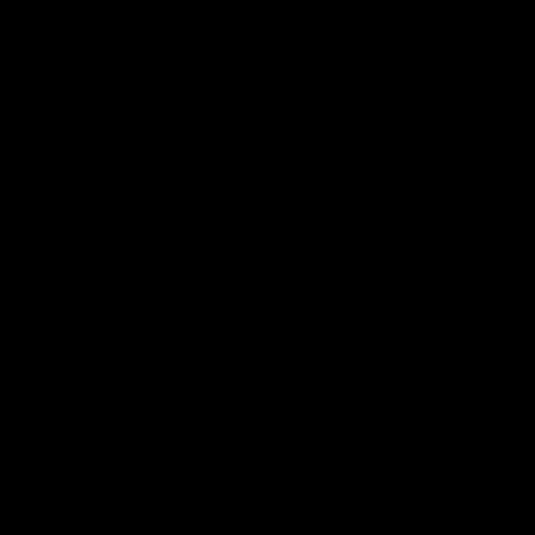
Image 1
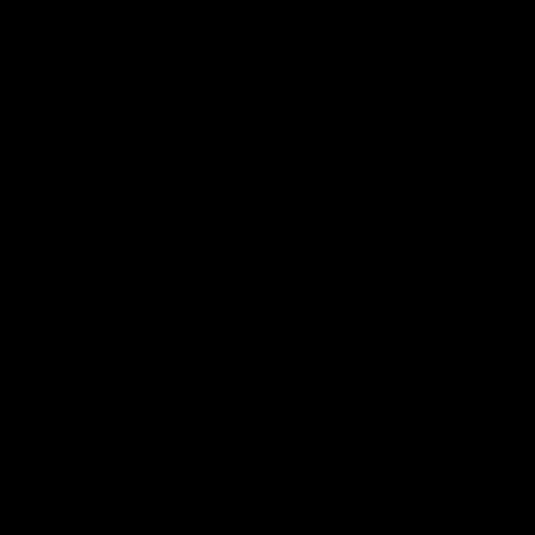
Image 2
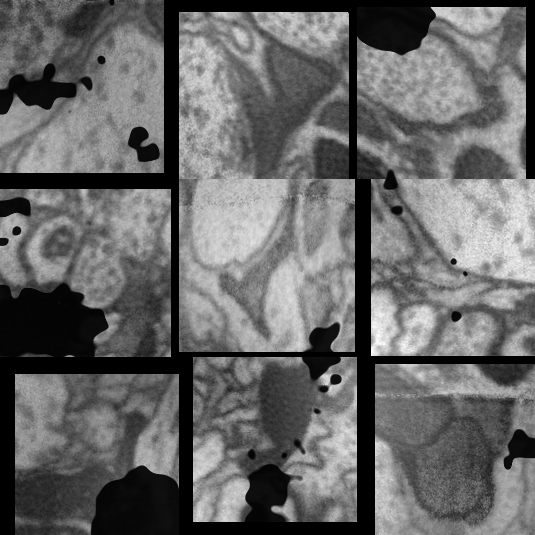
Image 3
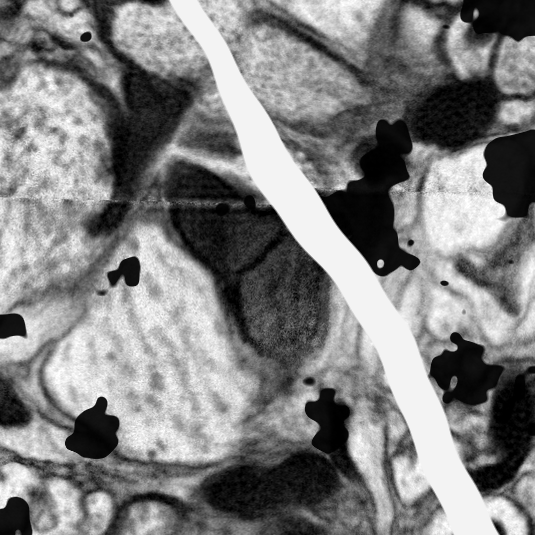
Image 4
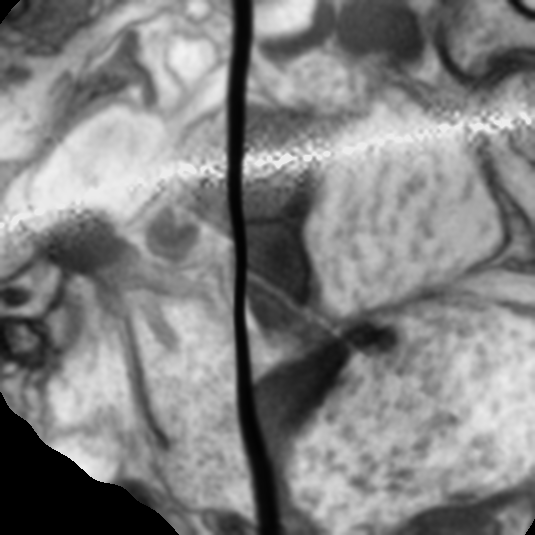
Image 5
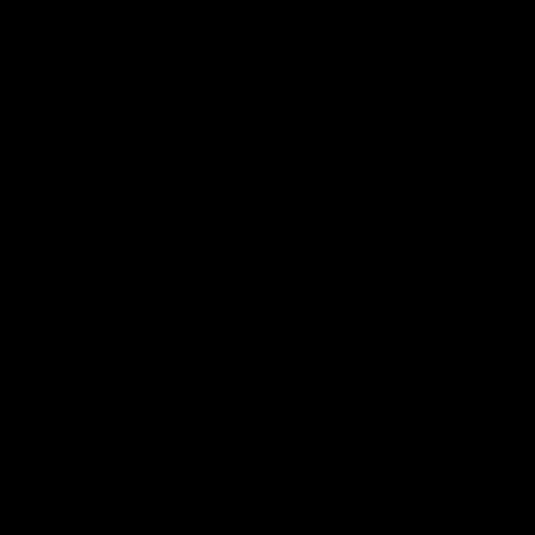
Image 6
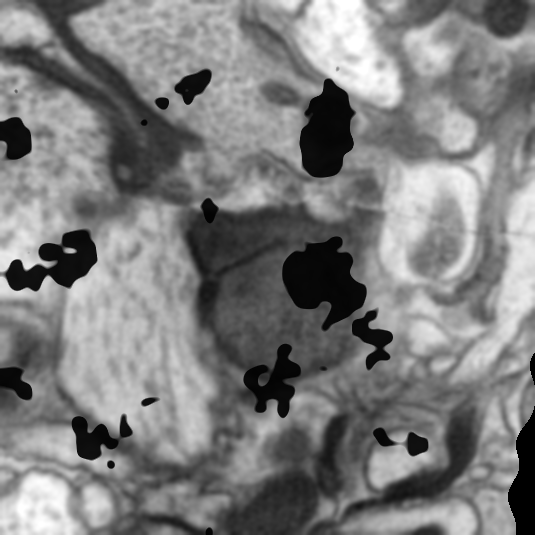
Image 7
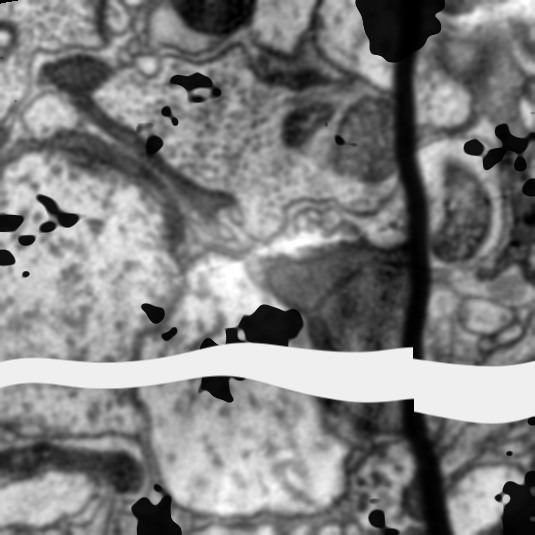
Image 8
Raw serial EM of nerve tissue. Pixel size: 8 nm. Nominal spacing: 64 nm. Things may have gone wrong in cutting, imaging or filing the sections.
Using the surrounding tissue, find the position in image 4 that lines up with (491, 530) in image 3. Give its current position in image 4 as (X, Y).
(320, 349)

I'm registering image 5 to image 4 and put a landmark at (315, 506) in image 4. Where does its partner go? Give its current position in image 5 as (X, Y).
(373, 0)

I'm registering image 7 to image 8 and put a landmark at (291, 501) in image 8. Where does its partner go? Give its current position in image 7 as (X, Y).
(160, 437)

